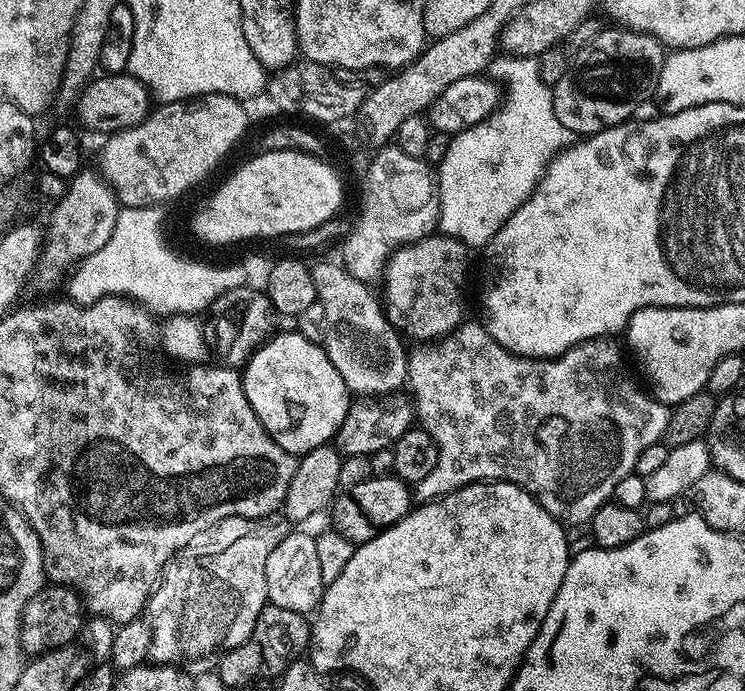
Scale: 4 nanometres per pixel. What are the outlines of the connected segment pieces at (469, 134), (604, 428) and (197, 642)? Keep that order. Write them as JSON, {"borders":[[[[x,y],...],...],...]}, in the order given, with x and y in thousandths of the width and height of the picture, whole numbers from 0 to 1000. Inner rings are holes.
{"borders":[[[[677,78],[662,85],[652,104],[656,111],[675,119],[679,126],[679,137],[671,155],[659,168],[642,177],[642,182],[631,182],[631,188],[611,192],[605,198],[596,232],[588,239],[589,334],[620,349],[630,362],[648,362],[655,357],[655,352],[663,344],[663,339],[668,339],[668,333],[674,333],[685,310],[690,310],[690,304],[695,304],[701,292],[714,285],[715,275],[725,265],[725,256],[730,253],[733,239],[741,233],[742,226],[768,213],[776,203],[774,192],[754,182],[749,165],[744,162],[741,127],[728,119],[723,85]]],[[[624,466],[617,469],[605,485],[596,488],[581,501],[566,501],[562,502],[566,505],[561,509],[552,511],[548,515],[545,556],[549,563],[553,560],[550,576],[556,583],[556,602],[562,618],[570,619],[588,645],[588,674],[583,674],[583,680],[577,680],[577,686],[572,686],[572,692],[566,692],[566,698],[556,702],[557,722],[564,726],[591,724],[599,715],[623,706],[627,700],[648,700],[651,698],[693,700],[701,709],[710,712],[753,758],[758,761],[788,760],[803,738],[803,732],[817,728],[823,722],[830,698],[835,698],[835,692],[852,685],[856,657],[862,657],[862,651],[867,651],[867,645],[878,645],[890,638],[899,595],[898,586],[882,583],[868,566],[864,566],[866,569],[858,567],[832,540],[832,509],[819,493],[820,491],[816,489],[784,492],[780,498],[761,504],[754,514],[740,518],[697,515],[679,507],[668,495],[663,495],[663,489],[648,467]]],[[[380,744],[352,747],[348,753],[310,747],[271,767],[266,779],[235,799],[199,864],[196,896],[204,907],[203,954],[211,961],[252,964],[256,955],[274,955],[285,948],[289,951],[330,929],[341,912],[341,900],[346,900],[346,889],[360,873],[357,808],[368,802],[368,790],[373,790],[373,784],[379,784],[388,768],[389,754]]]]}

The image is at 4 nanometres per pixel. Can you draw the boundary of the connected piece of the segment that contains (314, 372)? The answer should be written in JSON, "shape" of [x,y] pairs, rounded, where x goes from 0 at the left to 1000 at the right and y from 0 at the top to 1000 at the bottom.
{"shape":[[[399,478],[364,486],[326,528],[328,569],[361,634],[401,663],[450,632],[459,605],[464,605],[470,569],[459,541],[454,541],[428,496],[413,493]]]}

